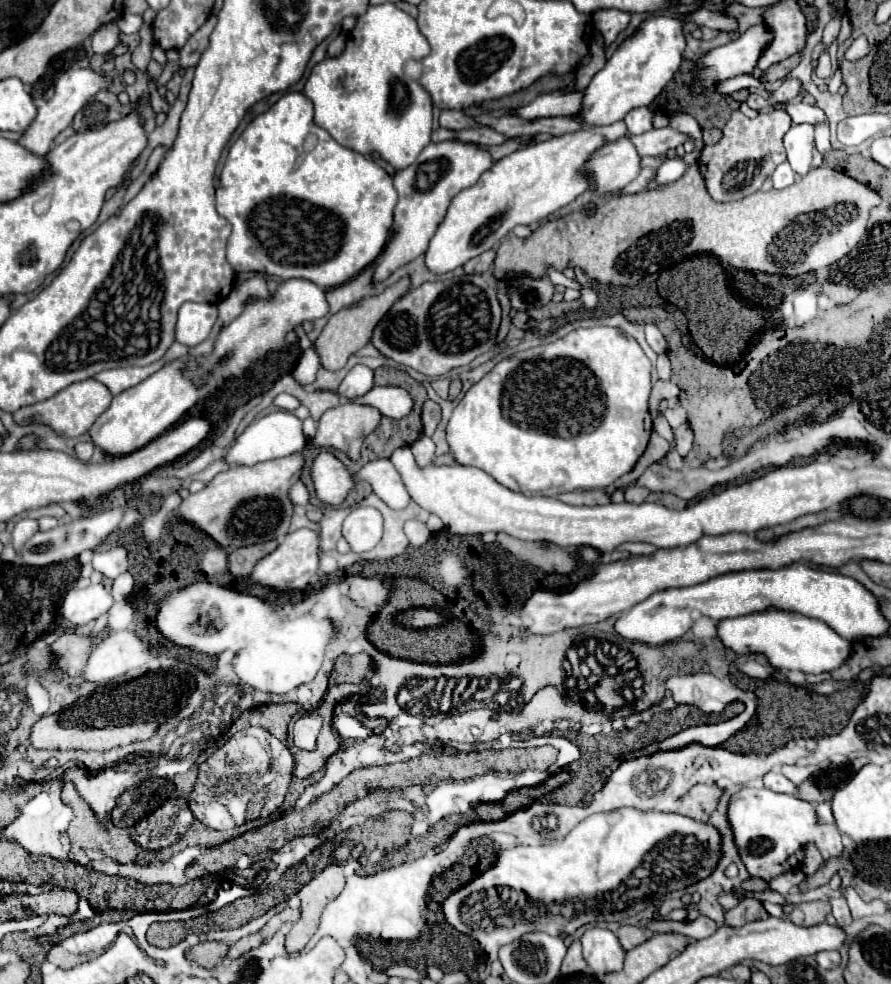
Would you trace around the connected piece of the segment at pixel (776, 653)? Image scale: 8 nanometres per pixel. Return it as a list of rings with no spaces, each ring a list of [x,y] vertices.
[[[766,610],[740,618],[726,618],[718,624],[718,636],[724,646],[736,654],[762,654],[776,670],[800,670],[804,674],[832,672],[850,656],[850,640],[838,636],[828,624],[794,612]]]

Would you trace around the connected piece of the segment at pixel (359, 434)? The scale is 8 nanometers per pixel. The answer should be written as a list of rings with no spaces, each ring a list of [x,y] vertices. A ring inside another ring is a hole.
[[[344,402],[338,404],[336,408],[330,408],[322,414],[320,422],[318,422],[318,432],[314,436],[314,444],[316,446],[332,446],[336,450],[346,452],[352,460],[358,460],[360,456],[360,448],[362,448],[362,440],[374,432],[374,428],[378,428],[378,420],[382,418],[380,410],[368,404],[358,404],[358,402]]]

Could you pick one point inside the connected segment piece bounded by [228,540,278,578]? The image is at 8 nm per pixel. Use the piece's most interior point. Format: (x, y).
(240, 562)

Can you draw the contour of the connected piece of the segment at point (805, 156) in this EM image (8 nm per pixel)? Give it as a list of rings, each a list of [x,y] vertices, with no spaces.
[[[792,124],[784,136],[784,148],[788,162],[794,172],[800,176],[808,174],[812,168],[812,150],[814,150],[814,126],[810,124]]]

